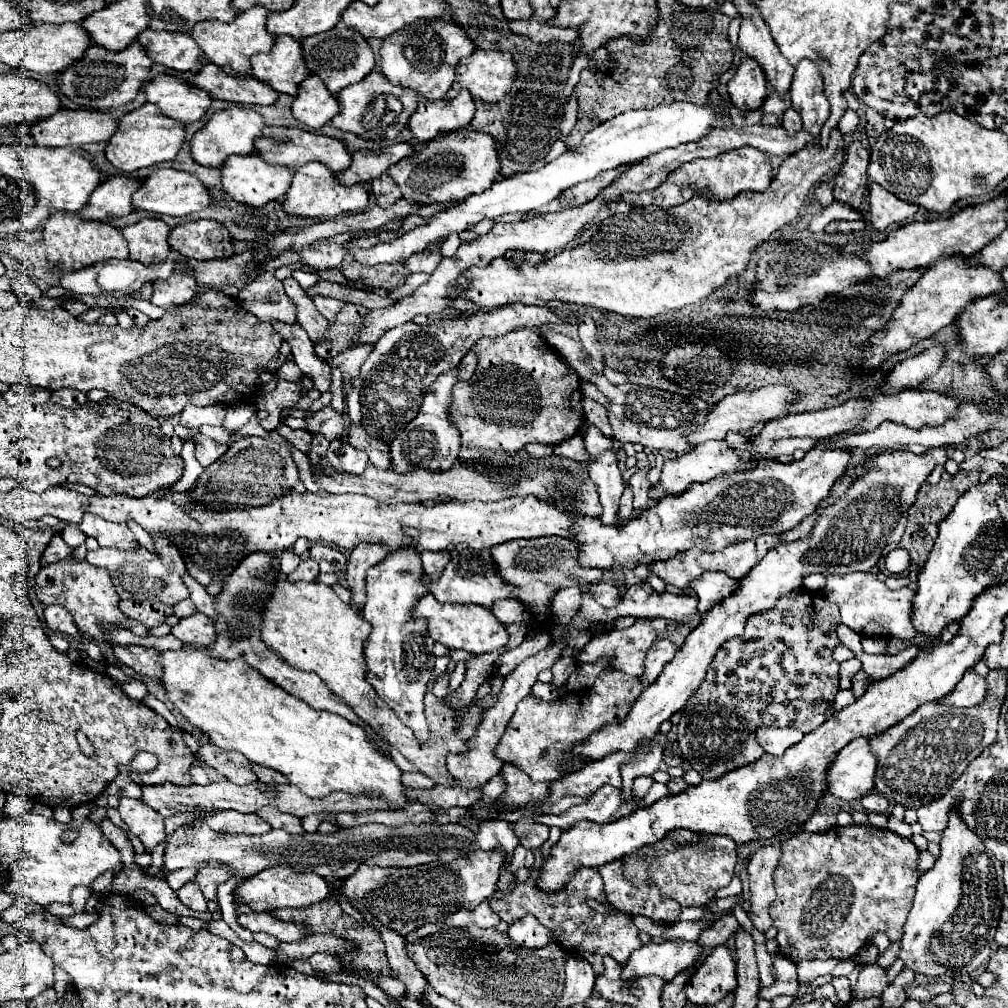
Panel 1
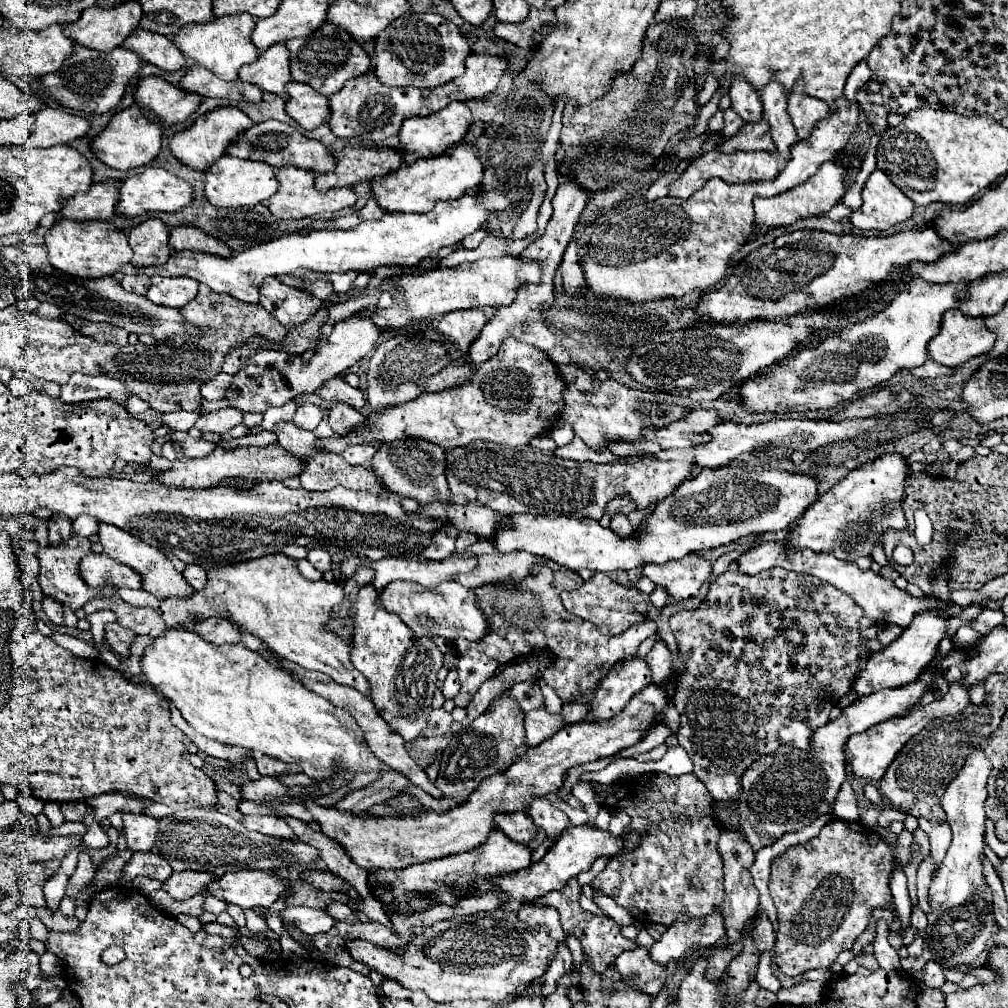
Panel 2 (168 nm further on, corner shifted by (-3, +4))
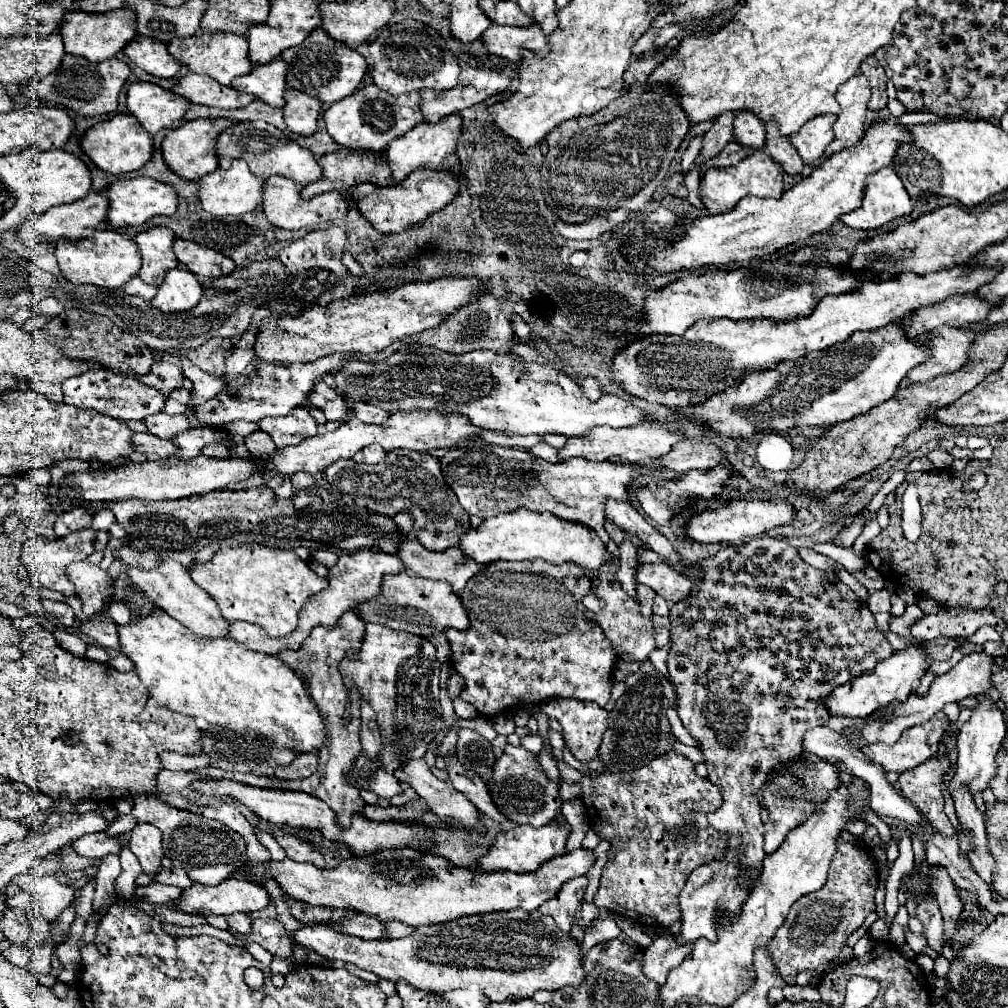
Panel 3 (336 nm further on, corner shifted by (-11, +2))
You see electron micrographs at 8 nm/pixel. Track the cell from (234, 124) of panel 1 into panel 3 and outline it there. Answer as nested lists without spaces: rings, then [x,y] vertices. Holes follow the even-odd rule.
[[[194,119],[194,121],[186,121],[178,129],[172,129],[162,141],[164,163],[178,177],[188,179],[188,181],[196,181],[202,175],[216,171],[218,169],[218,157],[216,157],[216,151],[214,151],[216,137],[218,137],[218,133],[222,133],[230,125],[232,125],[232,121],[228,121],[228,119],[216,119],[216,121],[214,119]]]

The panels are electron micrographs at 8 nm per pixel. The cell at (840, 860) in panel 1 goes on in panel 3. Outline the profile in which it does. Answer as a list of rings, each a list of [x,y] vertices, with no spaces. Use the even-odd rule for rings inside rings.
[[[838,839],[838,851],[828,871],[828,883],[824,883],[818,893],[810,893],[790,907],[784,925],[776,931],[774,939],[766,947],[770,951],[774,967],[778,969],[786,985],[794,985],[800,971],[812,971],[818,965],[834,961],[838,957],[848,935],[852,935],[864,923],[866,915],[874,911],[876,887],[878,869],[870,855],[870,849]]]

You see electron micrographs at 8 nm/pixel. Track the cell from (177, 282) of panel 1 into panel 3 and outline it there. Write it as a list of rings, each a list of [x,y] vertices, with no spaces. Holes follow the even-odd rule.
[[[176,267],[166,273],[164,283],[158,287],[156,297],[150,303],[164,313],[182,313],[196,307],[200,299],[202,285],[198,277],[184,267]]]

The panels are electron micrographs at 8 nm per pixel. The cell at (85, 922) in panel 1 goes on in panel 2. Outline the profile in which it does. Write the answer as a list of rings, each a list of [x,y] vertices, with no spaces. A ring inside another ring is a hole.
[[[38,907],[34,909],[34,913],[48,929],[54,929],[54,931],[74,931],[80,927],[80,919],[66,917],[60,911],[50,911],[48,907]]]

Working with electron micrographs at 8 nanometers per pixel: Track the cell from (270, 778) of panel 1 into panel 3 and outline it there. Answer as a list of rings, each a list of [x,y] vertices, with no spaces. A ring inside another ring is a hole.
[[[302,753],[294,759],[294,763],[290,765],[284,765],[284,767],[278,767],[276,771],[276,779],[304,779],[304,777],[310,777],[318,767],[318,753]]]

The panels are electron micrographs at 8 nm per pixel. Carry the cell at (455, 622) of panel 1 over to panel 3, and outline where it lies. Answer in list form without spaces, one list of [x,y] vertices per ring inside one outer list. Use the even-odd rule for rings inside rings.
[[[408,573],[384,575],[380,585],[380,595],[372,597],[370,601],[358,603],[354,611],[366,623],[380,623],[390,629],[402,629],[420,637],[442,633],[448,627],[454,627],[460,631],[470,627],[462,601],[458,599],[456,593],[450,591],[450,587],[444,581],[430,581],[430,579],[414,577]]]

